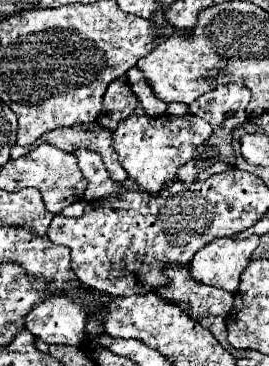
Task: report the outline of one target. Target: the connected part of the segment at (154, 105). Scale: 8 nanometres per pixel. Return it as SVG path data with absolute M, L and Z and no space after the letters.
M131 68L131 70L127 72L127 80L129 80L129 86L131 86L133 94L137 96L137 99L142 104L145 114L151 114L151 116L165 114L165 108L167 108L168 103L161 102L161 100L151 92L151 88L149 88L149 84L145 84L139 68Z

